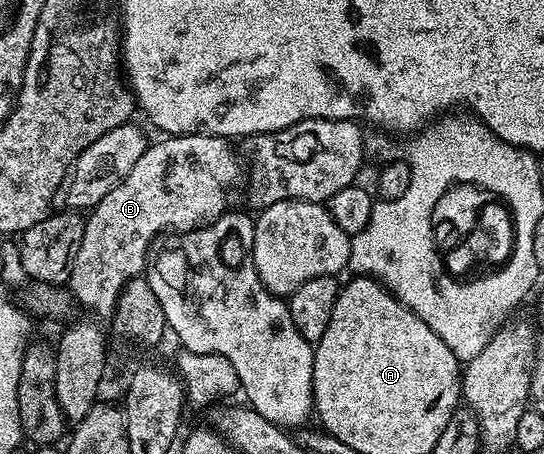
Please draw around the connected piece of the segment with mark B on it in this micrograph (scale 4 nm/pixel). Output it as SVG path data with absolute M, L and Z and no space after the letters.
M167 135L159 138L163 139L156 143L154 140L148 145L145 153L141 153L141 158L137 160L137 165L129 169L127 176L113 185L113 189L109 189L109 193L101 197L96 207L90 208L83 225L81 249L77 249L77 257L73 257L69 294L78 306L80 303L85 310L92 311L103 319L110 320L114 316L123 286L130 279L144 274L152 250L151 242L172 229L182 233L188 229L206 227L214 219L220 219L228 210L227 198L230 197L231 190L238 185L239 178L241 183L245 175L245 167L244 164L243 167L239 164L238 153L227 144L230 142L222 135Z

